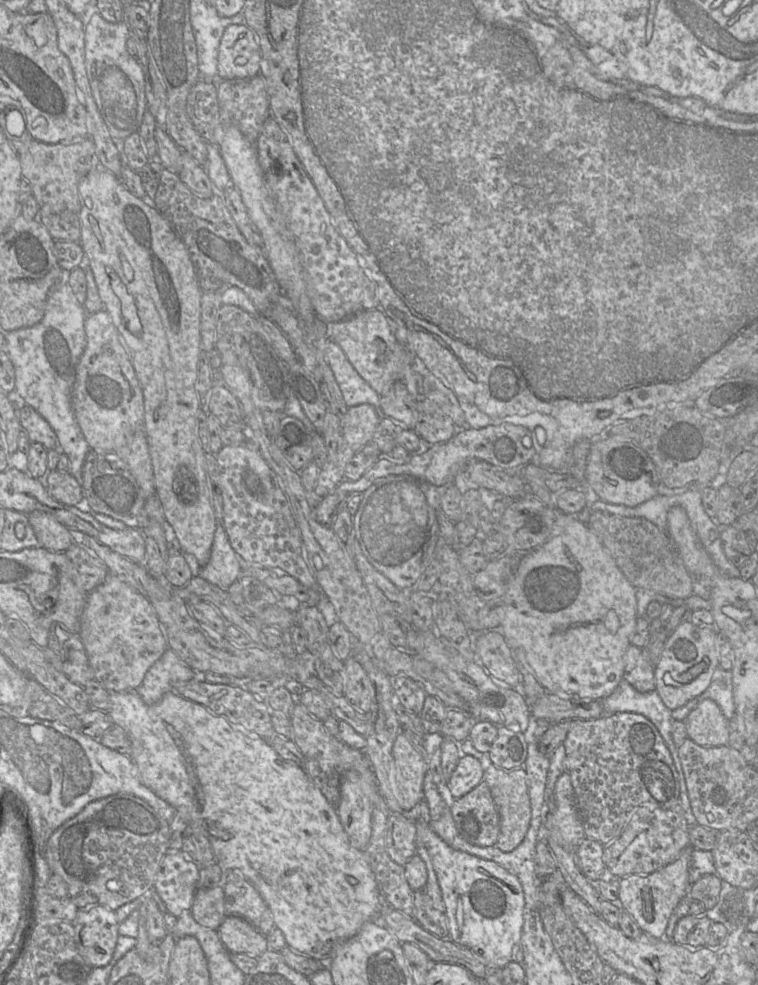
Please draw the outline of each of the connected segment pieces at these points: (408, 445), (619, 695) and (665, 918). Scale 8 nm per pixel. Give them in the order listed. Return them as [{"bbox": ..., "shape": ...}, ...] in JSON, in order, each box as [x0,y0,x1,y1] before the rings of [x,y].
[{"bbox":[372,415,430,456],"shape":[[[384,415],[379,421],[372,441],[378,445],[381,456],[391,452],[396,445],[403,446],[410,453],[419,452],[424,447],[430,446],[425,445],[414,430],[405,428]]]},{"bbox":[601,679,697,828],"shape":[[[622,679],[620,683],[618,684],[618,686],[616,687],[616,689],[613,691],[613,693],[610,694],[608,697],[602,699],[601,702],[602,702],[604,715],[613,715],[615,713],[622,713],[622,712],[637,713],[637,714],[641,714],[645,716],[656,726],[656,728],[661,734],[665,744],[667,745],[672,755],[675,767],[678,772],[679,784],[680,784],[680,801],[685,811],[685,816],[689,824],[689,828],[691,825],[696,825],[697,820],[692,811],[691,802],[689,799],[689,794],[688,794],[688,789],[687,789],[687,784],[686,784],[686,779],[685,779],[685,774],[684,774],[681,760],[678,754],[678,747],[675,745],[673,741],[673,737],[672,737],[672,724],[673,724],[674,719],[672,718],[671,710],[668,709],[664,705],[657,691],[653,690],[646,693],[638,692],[625,679]]]},{"bbox":[620,844,693,938],"shape":[[[689,844],[674,862],[650,874],[632,874],[620,879],[620,908],[633,917],[643,932],[654,938],[665,936],[671,914],[681,899],[689,894],[689,864],[693,849]]]}]

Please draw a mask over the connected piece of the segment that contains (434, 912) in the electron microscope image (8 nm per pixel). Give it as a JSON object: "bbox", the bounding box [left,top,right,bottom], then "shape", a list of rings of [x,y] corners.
{"bbox":[413,846,449,938],"shape":[[[423,846],[417,847],[416,854],[425,862],[428,878],[425,886],[413,893],[414,918],[438,938],[449,938],[445,904],[431,858]]]}

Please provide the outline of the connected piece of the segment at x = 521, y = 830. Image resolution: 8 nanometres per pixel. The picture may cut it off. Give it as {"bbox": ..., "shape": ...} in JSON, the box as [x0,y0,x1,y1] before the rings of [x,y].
{"bbox":[483,764,531,852],"shape":[[[491,764],[485,770],[483,780],[490,788],[500,816],[500,834],[495,847],[503,852],[511,852],[523,841],[531,821],[526,771],[524,768],[504,770]]]}

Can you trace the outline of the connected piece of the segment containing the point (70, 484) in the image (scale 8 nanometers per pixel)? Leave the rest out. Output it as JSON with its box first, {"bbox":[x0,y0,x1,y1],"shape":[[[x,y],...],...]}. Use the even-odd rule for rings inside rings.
{"bbox":[43,469,83,506],"shape":[[[58,469],[48,471],[43,485],[48,494],[62,504],[76,506],[83,499],[82,486],[68,472]]]}

